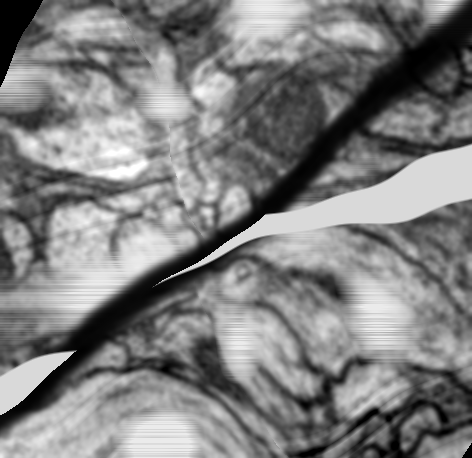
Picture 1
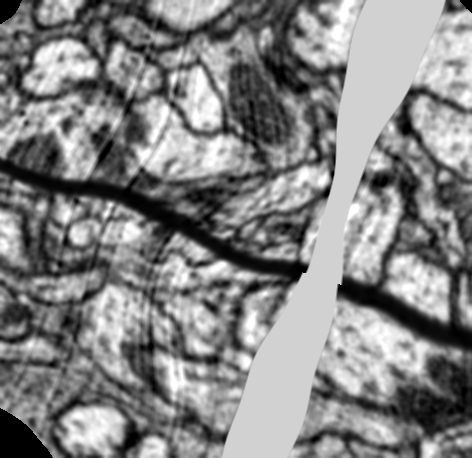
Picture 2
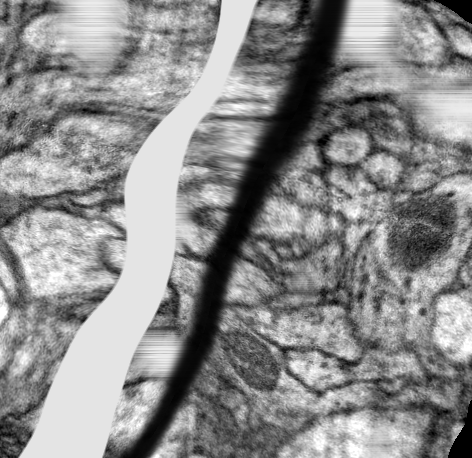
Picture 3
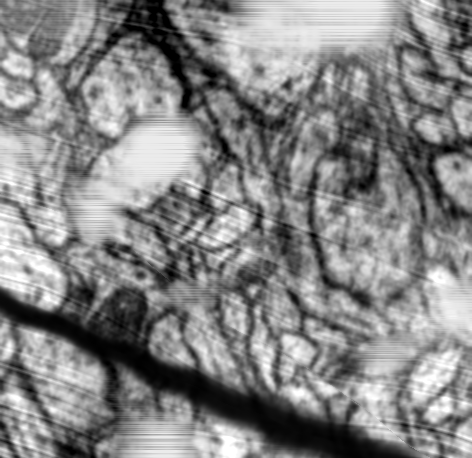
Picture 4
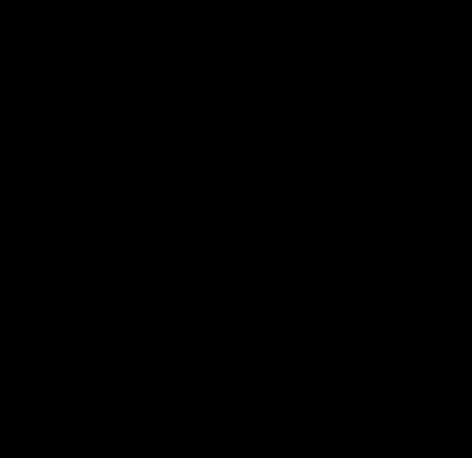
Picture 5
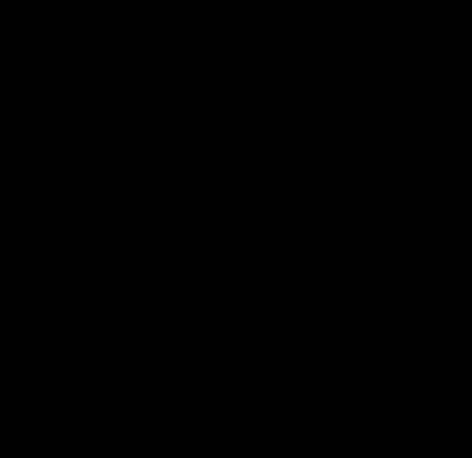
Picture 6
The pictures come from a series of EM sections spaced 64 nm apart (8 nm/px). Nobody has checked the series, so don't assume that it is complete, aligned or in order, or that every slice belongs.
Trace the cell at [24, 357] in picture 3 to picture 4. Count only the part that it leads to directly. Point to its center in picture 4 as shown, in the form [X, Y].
[17, 96]

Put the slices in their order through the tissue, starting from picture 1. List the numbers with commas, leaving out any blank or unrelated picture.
1, 4, 2, 3

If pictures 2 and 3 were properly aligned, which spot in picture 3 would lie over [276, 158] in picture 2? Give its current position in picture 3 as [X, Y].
[239, 317]

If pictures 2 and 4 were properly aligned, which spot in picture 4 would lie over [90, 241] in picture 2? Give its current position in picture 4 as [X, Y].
[303, 334]

